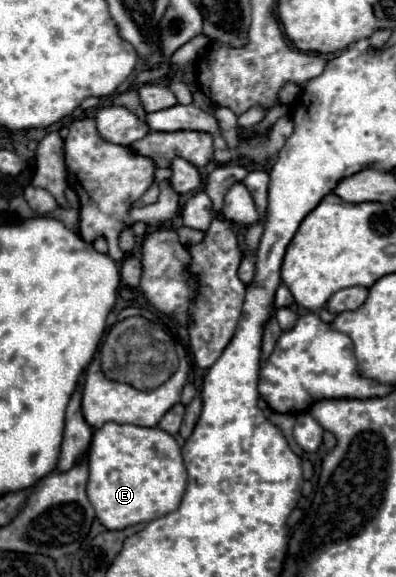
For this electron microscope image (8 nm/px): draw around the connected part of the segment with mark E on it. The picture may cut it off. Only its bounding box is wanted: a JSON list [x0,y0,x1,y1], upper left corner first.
[87,422,187,530]

